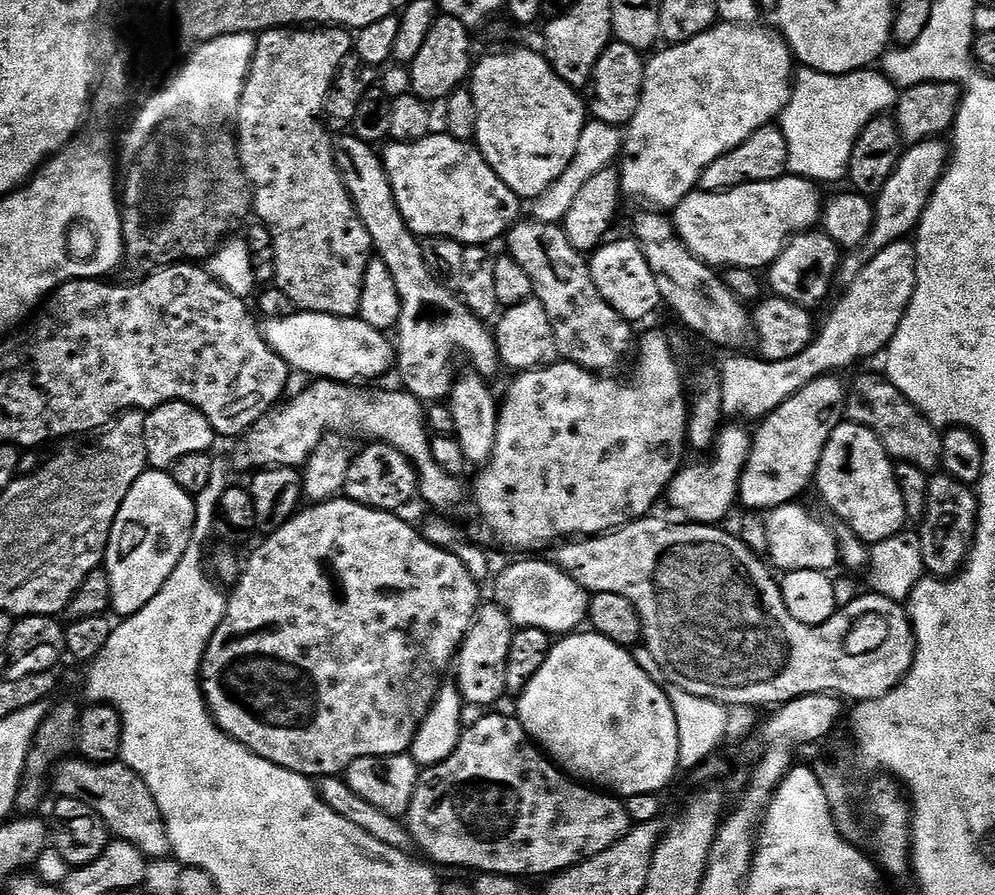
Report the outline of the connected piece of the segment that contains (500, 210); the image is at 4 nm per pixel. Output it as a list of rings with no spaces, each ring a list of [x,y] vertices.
[[[429,134],[426,138],[422,138],[414,144],[398,144],[395,142],[389,143],[388,149],[383,149],[382,159],[384,162],[384,168],[388,171],[388,177],[390,178],[390,186],[394,190],[394,198],[398,202],[398,210],[402,214],[402,218],[406,222],[406,226],[413,234],[418,238],[431,238],[437,236],[438,238],[450,238],[451,240],[457,240],[460,244],[465,246],[488,246],[491,245],[491,240],[507,237],[507,234],[513,226],[521,219],[522,213],[520,213],[520,207],[522,207],[522,201],[520,197],[514,194],[514,190],[510,190],[510,186],[506,186],[506,182],[502,182],[502,178],[498,178],[498,174],[494,174],[494,170],[486,162],[486,158],[480,153],[479,148],[475,143],[467,140],[456,140],[454,137],[447,134]]]

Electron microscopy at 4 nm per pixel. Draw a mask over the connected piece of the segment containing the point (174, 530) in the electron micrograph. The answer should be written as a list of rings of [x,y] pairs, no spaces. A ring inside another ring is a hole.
[[[146,470],[130,486],[130,494],[126,494],[126,502],[122,502],[118,518],[114,518],[102,565],[110,578],[111,611],[117,612],[117,617],[138,614],[166,586],[166,578],[174,574],[174,566],[190,546],[195,521],[196,501],[174,482],[171,471]]]

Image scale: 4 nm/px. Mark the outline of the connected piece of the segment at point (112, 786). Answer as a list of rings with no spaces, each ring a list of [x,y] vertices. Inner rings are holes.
[[[69,758],[56,765],[50,776],[50,788],[57,797],[89,804],[102,818],[115,839],[133,844],[149,861],[169,859],[168,831],[154,794],[146,790],[146,782],[123,762],[90,764],[87,760]]]

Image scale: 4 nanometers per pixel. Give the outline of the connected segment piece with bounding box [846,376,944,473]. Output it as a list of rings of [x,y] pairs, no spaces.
[[[864,376],[846,392],[846,416],[851,423],[866,426],[882,442],[893,461],[913,464],[926,473],[941,467],[944,442],[941,433],[886,378]]]

